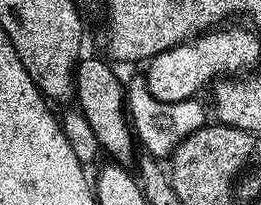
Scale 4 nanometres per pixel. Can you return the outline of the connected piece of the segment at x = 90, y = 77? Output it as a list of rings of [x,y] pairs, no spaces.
[[[85,56],[76,66],[75,104],[78,106],[83,124],[88,124],[88,129],[96,136],[97,143],[112,156],[109,158],[116,163],[128,163],[132,157],[134,132],[126,104],[125,82],[120,82],[119,75],[111,69],[113,66],[103,56],[87,57]]]

